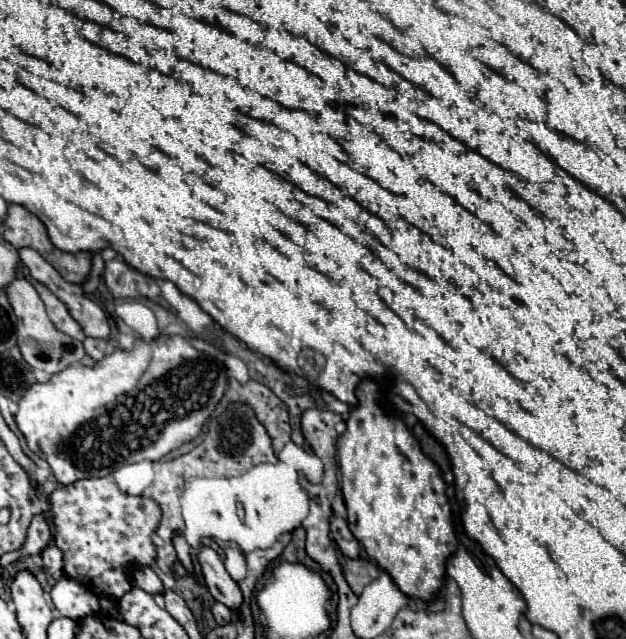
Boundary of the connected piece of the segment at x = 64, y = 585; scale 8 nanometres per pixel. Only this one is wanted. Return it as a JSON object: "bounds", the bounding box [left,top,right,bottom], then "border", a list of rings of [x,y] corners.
{"bounds":[49,576,101,622],"border":[[[63,576],[51,588],[49,594],[53,598],[55,608],[65,618],[71,618],[75,622],[81,622],[81,618],[87,618],[89,614],[99,614],[101,612],[99,598],[91,590],[87,590],[85,586],[81,586],[79,582],[75,582],[69,576]]]}

